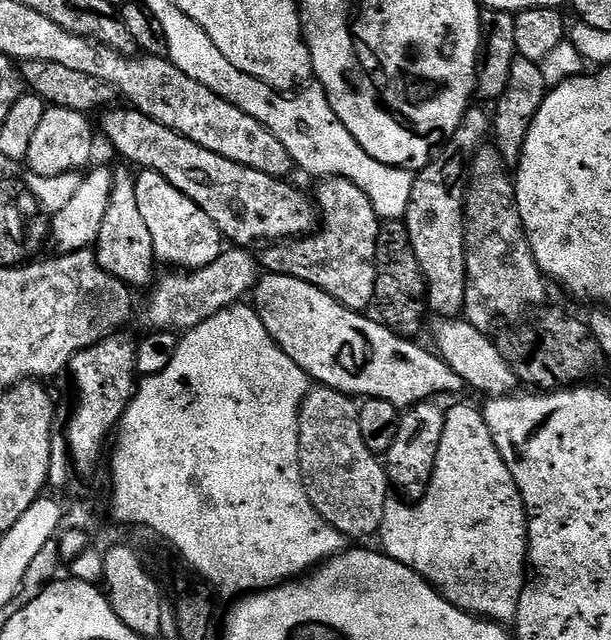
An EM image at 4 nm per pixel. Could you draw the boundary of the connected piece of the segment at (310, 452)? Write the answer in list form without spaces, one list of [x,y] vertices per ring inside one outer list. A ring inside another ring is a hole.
[[[316,385],[308,390],[307,398],[299,409],[299,463],[305,492],[309,492],[313,508],[317,508],[323,519],[333,524],[333,528],[337,528],[337,532],[341,532],[344,539],[378,535],[389,497],[387,467],[376,454],[369,452],[365,439],[361,437],[359,406],[352,395],[323,385]]]

